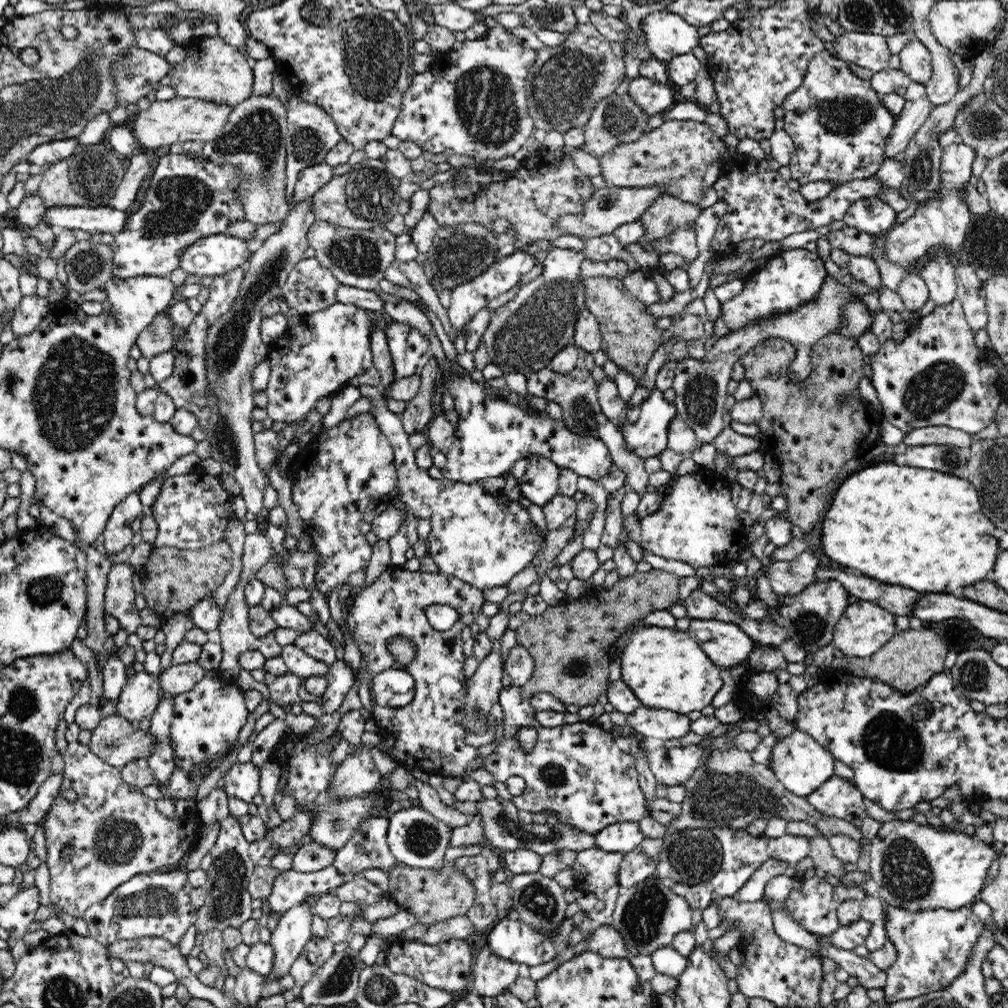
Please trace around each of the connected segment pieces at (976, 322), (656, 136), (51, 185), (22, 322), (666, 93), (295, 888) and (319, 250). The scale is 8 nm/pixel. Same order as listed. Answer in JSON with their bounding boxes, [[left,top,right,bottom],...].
[[955,265,989,332],[598,120,724,204],[38,135,126,207],[11,294,50,339],[628,76,677,115],[266,865,350,913],[307,220,397,291]]

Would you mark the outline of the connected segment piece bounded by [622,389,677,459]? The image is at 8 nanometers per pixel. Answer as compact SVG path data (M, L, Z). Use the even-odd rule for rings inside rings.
M652 390L640 405L640 415L634 423L622 426L626 449L642 459L656 456L667 448L670 420L677 416L674 403L668 403L662 391Z

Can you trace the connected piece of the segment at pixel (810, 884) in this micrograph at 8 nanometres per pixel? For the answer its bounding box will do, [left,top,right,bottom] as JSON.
[785,877,841,936]

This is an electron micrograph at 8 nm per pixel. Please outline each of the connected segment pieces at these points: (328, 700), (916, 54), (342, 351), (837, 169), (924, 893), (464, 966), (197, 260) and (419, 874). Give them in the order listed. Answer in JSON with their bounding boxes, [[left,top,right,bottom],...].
[[321,658,355,714],[899,38,932,85],[265,302,390,422],[780,49,896,187],[868,819,997,912],[386,937,473,992],[179,235,252,276],[381,863,476,924]]

